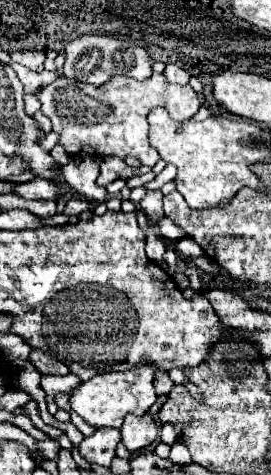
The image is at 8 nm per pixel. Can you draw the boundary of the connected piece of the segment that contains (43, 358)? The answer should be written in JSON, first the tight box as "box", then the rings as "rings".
{"box":[29,350,69,376],"rings":[[[33,350],[31,356],[29,356],[29,362],[41,372],[41,374],[55,374],[55,376],[65,376],[69,374],[69,368],[59,362],[57,358],[53,358],[51,354],[47,352],[41,352],[41,350]]]}

